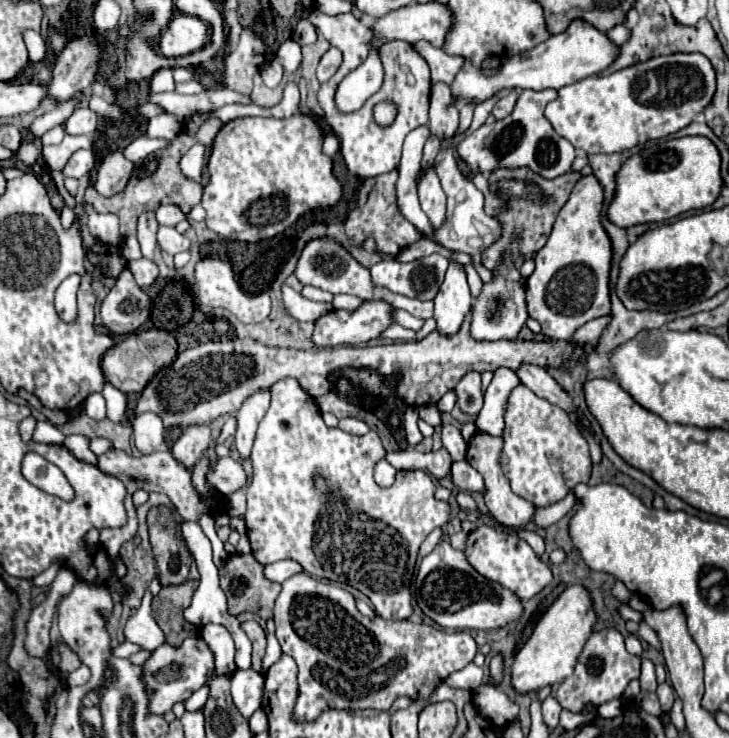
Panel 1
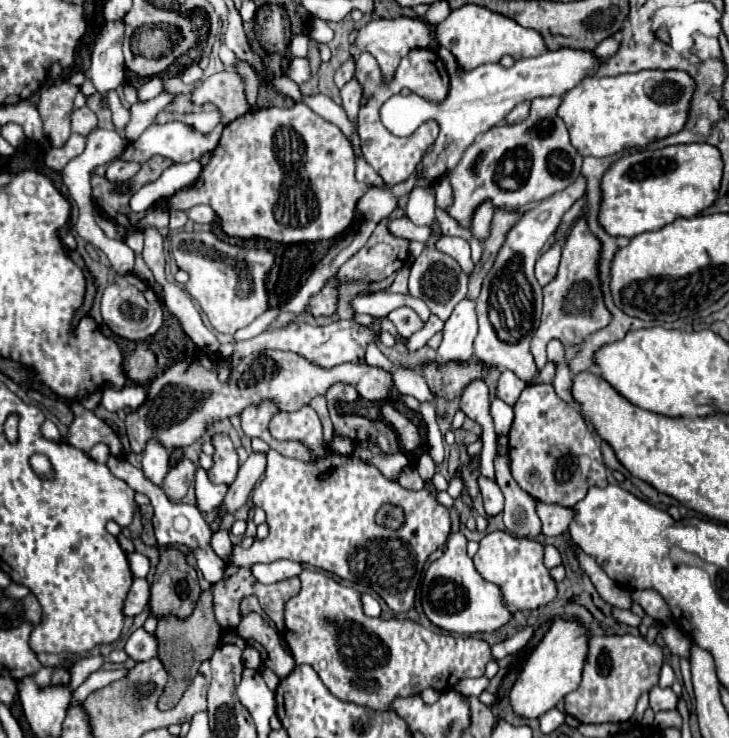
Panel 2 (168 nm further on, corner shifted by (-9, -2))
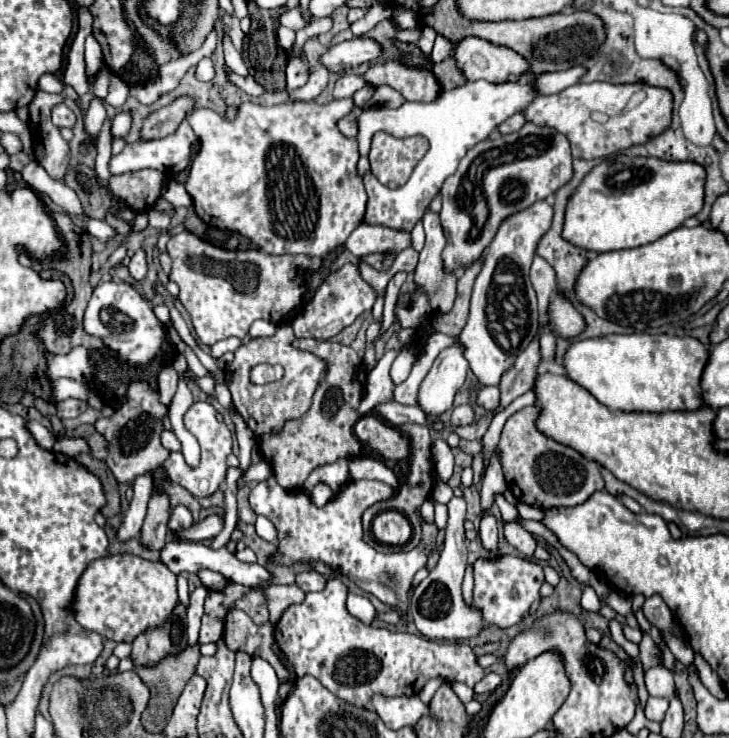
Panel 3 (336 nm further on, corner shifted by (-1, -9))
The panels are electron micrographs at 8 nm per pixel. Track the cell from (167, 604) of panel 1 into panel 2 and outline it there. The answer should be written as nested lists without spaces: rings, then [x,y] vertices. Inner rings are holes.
[[[211,588],[201,592],[201,598],[197,600],[197,606],[191,612],[191,616],[187,616],[187,618],[161,616],[155,634],[159,638],[159,654],[157,656],[161,658],[161,662],[165,664],[167,672],[169,672],[169,684],[167,684],[165,692],[161,694],[159,708],[169,710],[169,708],[173,708],[173,704],[177,704],[177,700],[181,698],[183,690],[187,688],[189,680],[193,680],[201,662],[209,660],[213,656],[215,648],[221,644],[221,626],[217,624],[217,618],[215,618],[215,612],[213,612],[213,592],[211,592]]]

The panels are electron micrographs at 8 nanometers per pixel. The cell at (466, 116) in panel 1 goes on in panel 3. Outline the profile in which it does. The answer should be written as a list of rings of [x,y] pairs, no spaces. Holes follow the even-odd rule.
[[[367,223],[357,227],[351,233],[351,237],[345,241],[345,249],[349,249],[355,257],[385,253],[385,251],[403,251],[407,247],[411,247],[409,233],[393,231],[389,227],[373,227]]]

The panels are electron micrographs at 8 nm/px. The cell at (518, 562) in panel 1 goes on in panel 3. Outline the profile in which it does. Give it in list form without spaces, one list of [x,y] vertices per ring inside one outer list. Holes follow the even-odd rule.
[[[503,555],[499,559],[477,559],[473,565],[475,607],[481,611],[483,621],[499,629],[509,629],[517,625],[525,615],[535,613],[539,607],[539,587],[543,585],[543,567],[531,559],[519,559],[513,555]]]

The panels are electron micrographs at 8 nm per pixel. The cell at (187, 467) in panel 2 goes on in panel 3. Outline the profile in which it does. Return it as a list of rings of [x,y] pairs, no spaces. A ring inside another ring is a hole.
[[[157,493],[149,499],[147,517],[139,535],[143,547],[161,549],[167,543],[167,521],[169,521],[169,499],[165,493]]]

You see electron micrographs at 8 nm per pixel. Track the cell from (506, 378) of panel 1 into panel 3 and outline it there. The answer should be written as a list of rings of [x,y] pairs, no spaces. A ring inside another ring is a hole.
[[[483,387],[479,393],[477,393],[477,399],[475,399],[477,405],[493,411],[497,409],[497,403],[499,403],[499,387]]]

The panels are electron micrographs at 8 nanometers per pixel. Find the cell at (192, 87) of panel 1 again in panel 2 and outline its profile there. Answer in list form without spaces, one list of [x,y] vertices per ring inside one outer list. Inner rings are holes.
[[[161,92],[157,98],[149,100],[145,104],[133,104],[131,106],[131,120],[127,124],[127,134],[125,134],[127,140],[129,142],[137,140],[147,130],[147,126],[153,122],[153,118],[173,102],[173,98],[175,96],[171,92]]]

